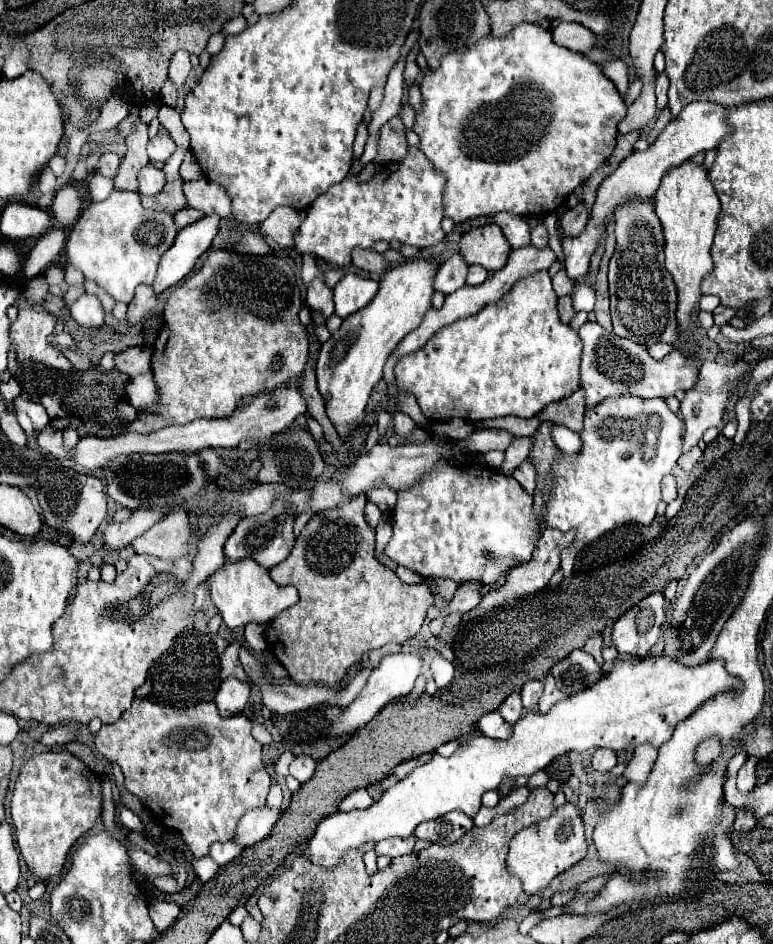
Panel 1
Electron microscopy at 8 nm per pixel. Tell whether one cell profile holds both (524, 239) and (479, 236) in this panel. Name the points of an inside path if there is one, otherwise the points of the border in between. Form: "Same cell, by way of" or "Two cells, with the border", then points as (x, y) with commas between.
Two cells, with the border (470, 227), (481, 227), (485, 224), (497, 223), (504, 232), (510, 247), (513, 248)

